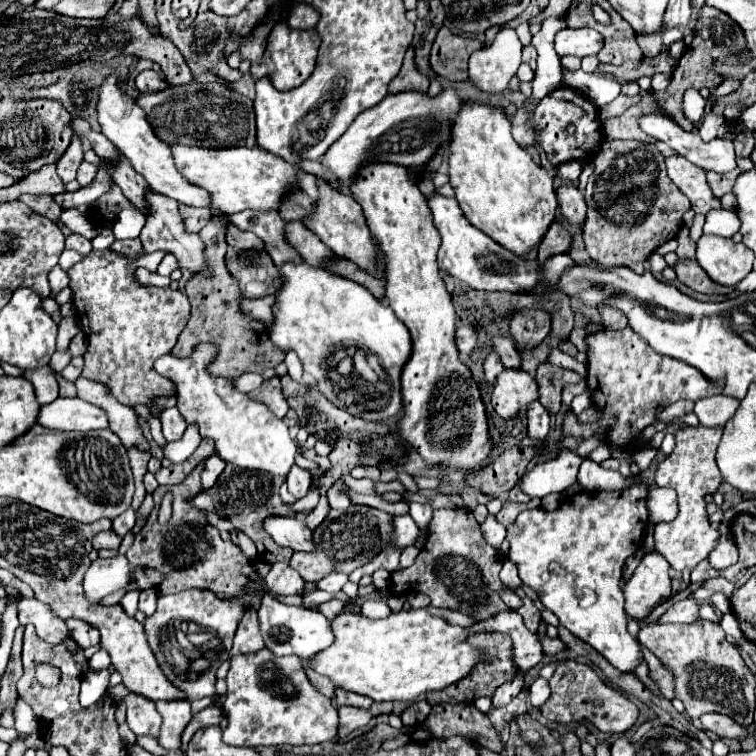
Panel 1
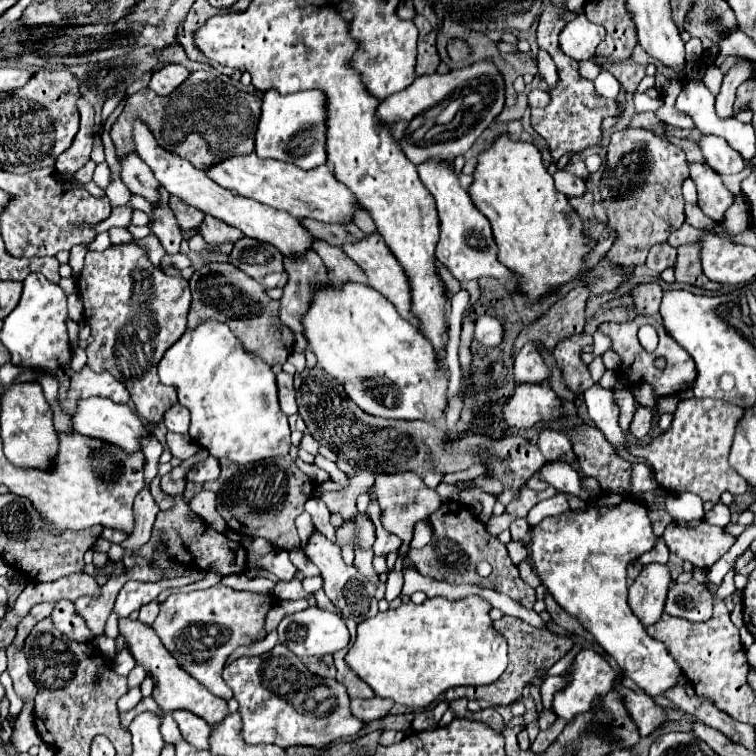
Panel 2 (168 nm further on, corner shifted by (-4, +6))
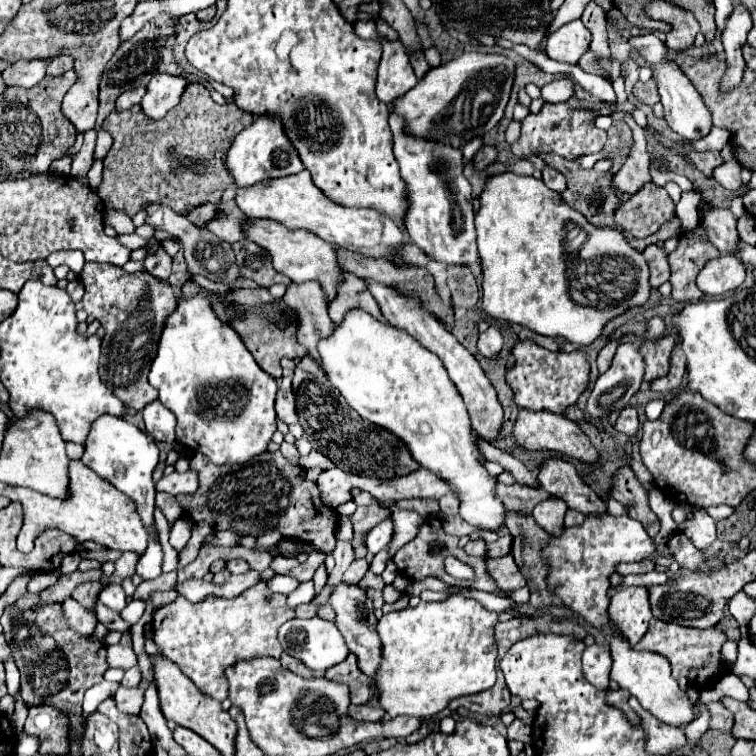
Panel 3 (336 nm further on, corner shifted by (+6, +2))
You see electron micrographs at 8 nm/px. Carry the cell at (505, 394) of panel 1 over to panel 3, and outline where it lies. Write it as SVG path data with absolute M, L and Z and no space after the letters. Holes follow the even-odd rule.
M520 409L516 425L514 425L514 435L516 435L516 441L530 451L548 451L550 449L554 453L574 457L574 459L588 463L588 465L600 463L600 455L594 449L594 445L590 443L590 439L586 437L586 433L574 421L570 421L568 417L562 417L562 415L552 415L548 411L524 411L524 409Z

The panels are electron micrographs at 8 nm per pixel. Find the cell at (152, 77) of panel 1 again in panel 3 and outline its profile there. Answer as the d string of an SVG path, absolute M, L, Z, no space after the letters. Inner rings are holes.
M156 75L152 83L148 83L146 95L142 97L140 107L150 119L162 119L172 107L180 103L180 95L184 93L188 81L184 77Z

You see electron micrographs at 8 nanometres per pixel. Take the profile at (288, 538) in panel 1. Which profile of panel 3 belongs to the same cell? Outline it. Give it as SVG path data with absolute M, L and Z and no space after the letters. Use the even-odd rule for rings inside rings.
M340 583L334 589L328 605L334 607L334 611L336 611L336 627L344 635L350 651L356 655L358 669L370 679L370 685L372 685L372 701L376 701L380 693L374 687L374 679L376 679L376 671L378 671L380 661L382 661L382 643L380 643L380 635L376 631L376 617L374 617L372 601L368 601L366 593L358 585L344 585L344 583Z

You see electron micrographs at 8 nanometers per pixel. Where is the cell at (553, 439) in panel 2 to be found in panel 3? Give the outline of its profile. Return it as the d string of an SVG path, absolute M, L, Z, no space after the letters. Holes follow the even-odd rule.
M550 459L538 473L540 485L552 497L566 501L568 509L588 515L606 515L606 503L578 477L568 461Z

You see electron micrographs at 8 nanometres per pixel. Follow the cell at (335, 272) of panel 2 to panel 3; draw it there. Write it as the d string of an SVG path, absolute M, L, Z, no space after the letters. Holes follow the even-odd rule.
M344 273L344 283L340 285L340 291L338 291L338 297L332 301L332 305L328 307L328 315L332 319L334 325L340 325L344 315L352 309L364 309L368 311L374 319L382 321L382 323L388 323L384 319L384 315L380 313L380 307L378 303L374 301L372 293L368 291L366 283L362 279L356 279L356 275L350 275L350 273Z

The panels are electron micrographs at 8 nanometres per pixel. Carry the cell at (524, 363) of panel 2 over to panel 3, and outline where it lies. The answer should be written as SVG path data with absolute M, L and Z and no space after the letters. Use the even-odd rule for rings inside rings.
M518 341L514 351L516 365L506 375L510 389L514 391L514 401L522 409L530 411L552 411L556 415L566 415L568 407L572 407L578 397L586 391L590 381L590 363L584 351L576 349L572 353L552 353L534 341Z

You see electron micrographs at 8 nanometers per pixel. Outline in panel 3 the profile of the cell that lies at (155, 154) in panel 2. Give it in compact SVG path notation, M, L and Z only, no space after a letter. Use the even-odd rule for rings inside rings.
M246 219L244 229L250 241L258 243L272 255L272 263L276 271L290 277L292 283L318 281L324 291L326 303L334 301L338 293L338 285L342 283L342 273L344 273L344 269L338 265L338 255L334 245L322 241L316 235L308 235L308 231L288 231L286 227L280 227L280 223L272 223L270 219Z

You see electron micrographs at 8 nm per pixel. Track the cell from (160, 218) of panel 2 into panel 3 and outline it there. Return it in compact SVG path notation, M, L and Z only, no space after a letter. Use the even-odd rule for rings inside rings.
M160 249L160 255L154 255L152 259L144 259L144 271L148 271L152 277L160 281L168 281L170 265L172 265L172 257L164 249Z

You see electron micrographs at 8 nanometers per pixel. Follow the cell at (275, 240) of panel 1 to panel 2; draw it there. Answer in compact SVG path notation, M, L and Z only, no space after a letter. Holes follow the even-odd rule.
M306 251L304 255L284 257L284 269L288 273L288 283L280 299L280 321L294 333L302 333L302 311L310 305L310 291L318 285L328 285L328 275L322 259L316 251Z

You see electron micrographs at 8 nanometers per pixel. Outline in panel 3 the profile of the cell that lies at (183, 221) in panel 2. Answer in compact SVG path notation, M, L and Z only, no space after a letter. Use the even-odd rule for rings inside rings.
M190 83L186 87L178 107L168 111L168 115L160 121L148 119L148 115L144 115L140 105L134 105L128 111L112 111L104 119L102 127L114 137L114 145L108 151L108 155L104 157L104 179L96 193L100 195L100 199L104 201L106 207L110 205L110 209L124 211L128 217L134 217L149 203L159 203L169 206L177 213L186 213L188 209L204 203L204 193L214 193L214 201L218 201L220 185L216 185L216 183L222 183L222 193L226 187L232 185L232 177L228 175L228 171L224 171L224 155L228 153L232 139L242 129L252 125L252 121L254 121L254 117L240 111L234 103L226 103L226 105L214 103L210 97L210 91L200 83ZM171 193L176 193L176 199L180 199L182 204L179 206L176 205L176 202L172 204Z

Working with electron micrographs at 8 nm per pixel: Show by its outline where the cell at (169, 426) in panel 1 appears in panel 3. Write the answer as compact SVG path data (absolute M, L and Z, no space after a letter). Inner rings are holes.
M158 399L148 403L142 411L146 431L154 441L164 441L164 443L174 443L174 427L176 427L176 417L172 415L170 409L166 409Z

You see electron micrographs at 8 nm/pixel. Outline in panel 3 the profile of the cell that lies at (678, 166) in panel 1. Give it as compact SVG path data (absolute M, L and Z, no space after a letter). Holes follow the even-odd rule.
M714 205L706 211L700 211L700 217L708 231L710 241L720 249L720 253L736 255L738 243L740 243L740 235L736 229L736 217L728 209L718 209Z

